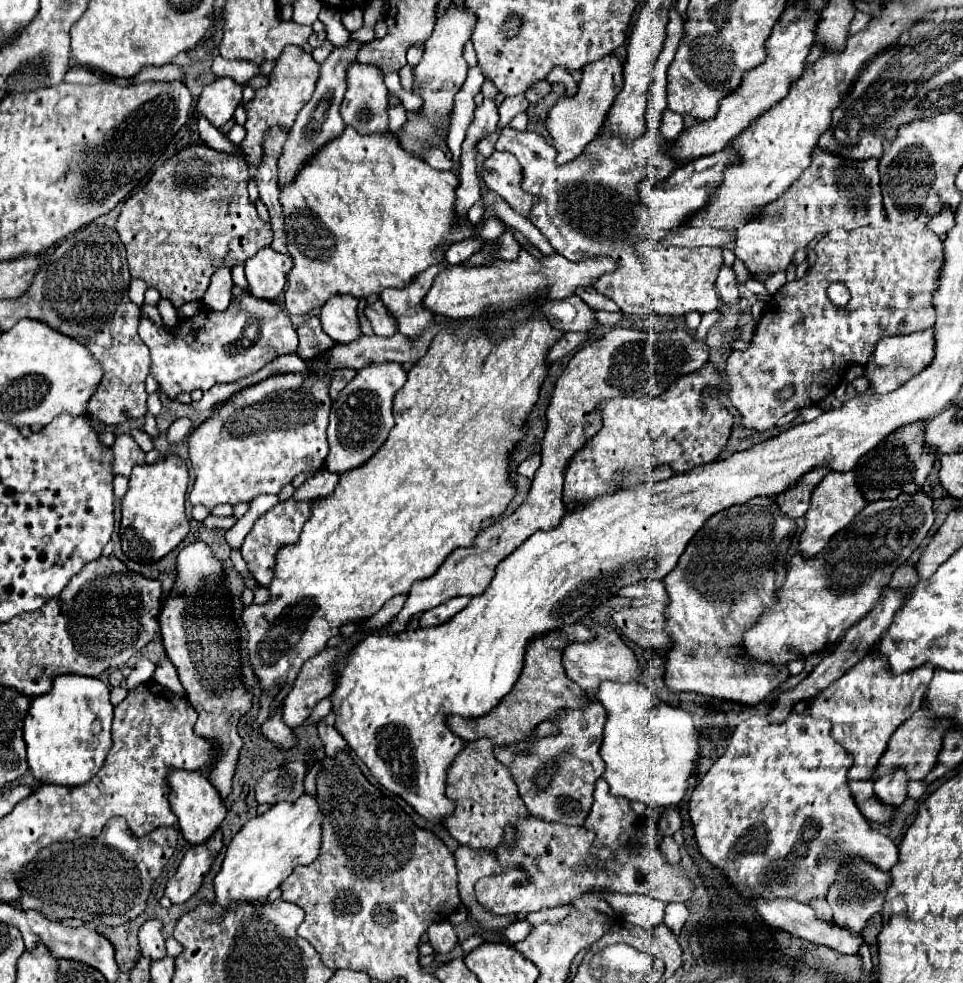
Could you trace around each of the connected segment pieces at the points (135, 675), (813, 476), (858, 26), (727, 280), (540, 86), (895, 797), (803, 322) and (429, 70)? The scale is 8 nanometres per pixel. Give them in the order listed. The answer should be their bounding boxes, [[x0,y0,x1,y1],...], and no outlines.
[[127,659,155,689],[775,467,827,519],[849,11,871,35],[717,267,741,305],[523,81,551,101],[873,769,909,807],[725,215,943,433],[395,5,477,159]]

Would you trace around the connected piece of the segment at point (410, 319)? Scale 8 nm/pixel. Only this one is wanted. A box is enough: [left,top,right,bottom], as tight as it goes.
[381,265,445,337]

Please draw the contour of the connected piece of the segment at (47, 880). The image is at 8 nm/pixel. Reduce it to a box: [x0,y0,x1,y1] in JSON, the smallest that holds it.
[11,819,179,929]

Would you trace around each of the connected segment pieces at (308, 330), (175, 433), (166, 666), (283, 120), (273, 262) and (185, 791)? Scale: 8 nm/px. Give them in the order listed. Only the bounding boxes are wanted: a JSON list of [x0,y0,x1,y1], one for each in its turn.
[[297,317,335,361],[169,419,193,443],[157,655,185,695],[239,53,319,167],[245,247,293,301],[169,771,227,845]]

